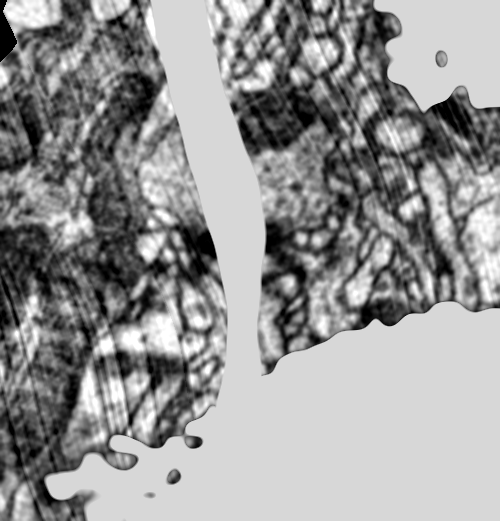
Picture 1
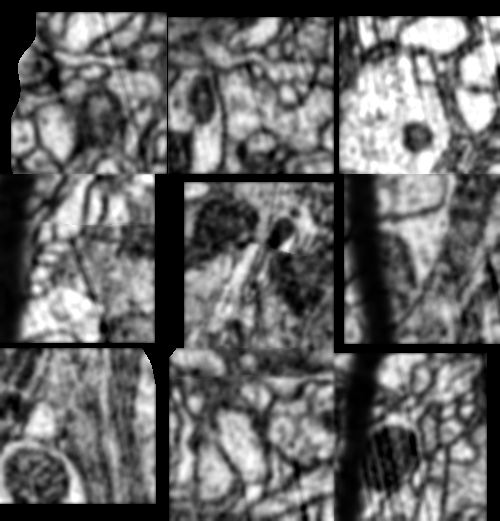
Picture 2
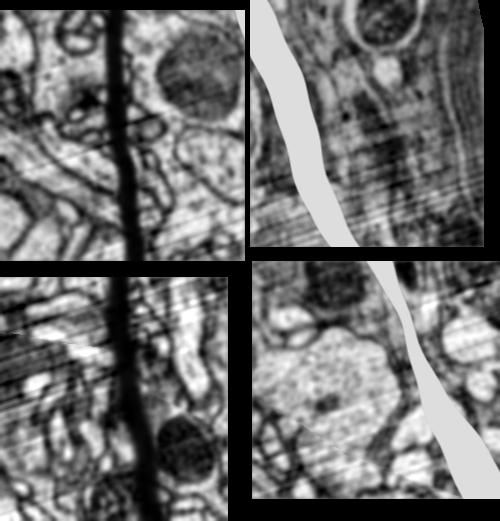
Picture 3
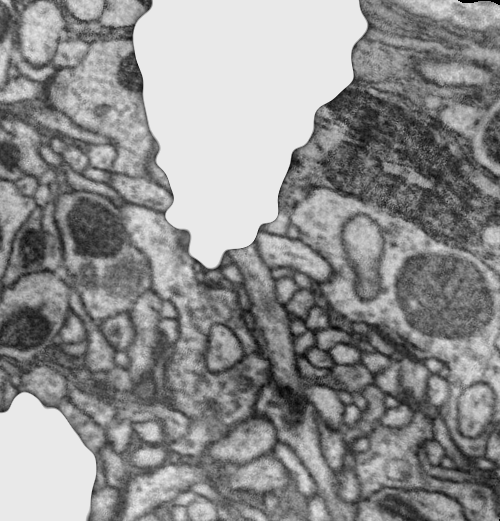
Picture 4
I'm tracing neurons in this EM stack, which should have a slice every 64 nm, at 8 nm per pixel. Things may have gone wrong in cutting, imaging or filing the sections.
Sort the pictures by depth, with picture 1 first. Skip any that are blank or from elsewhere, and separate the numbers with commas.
1, 4, 2, 3

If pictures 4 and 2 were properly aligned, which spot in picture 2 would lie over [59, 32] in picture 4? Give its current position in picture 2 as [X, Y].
[444, 53]

